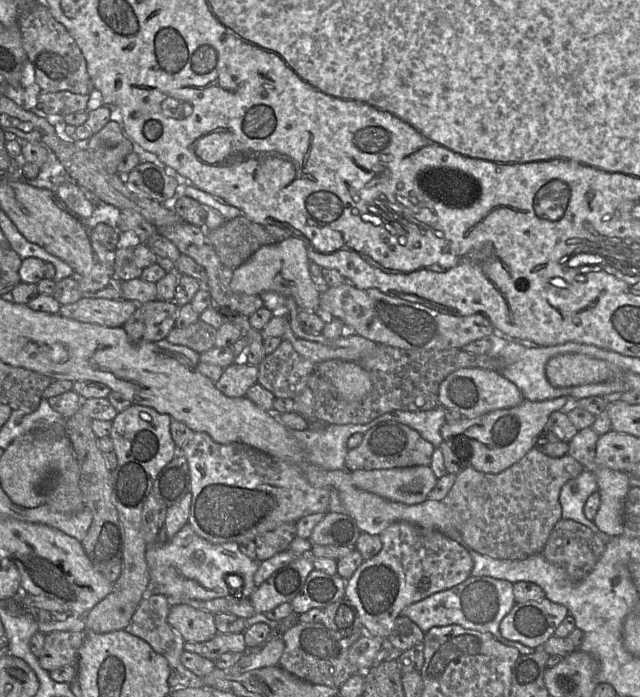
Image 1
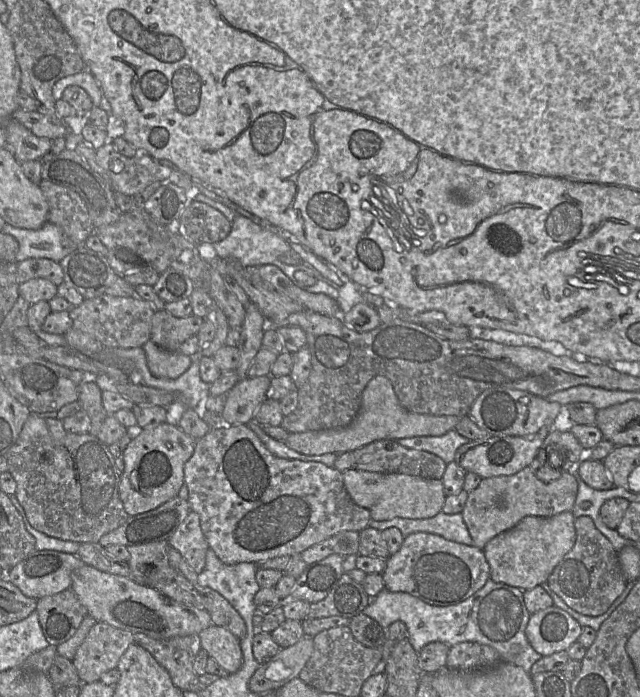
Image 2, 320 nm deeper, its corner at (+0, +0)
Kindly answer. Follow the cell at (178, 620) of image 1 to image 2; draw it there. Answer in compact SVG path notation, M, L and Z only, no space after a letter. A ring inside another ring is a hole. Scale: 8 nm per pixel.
M212 625L198 634L200 645L208 655L229 674L236 673L242 666L241 640L229 630Z

